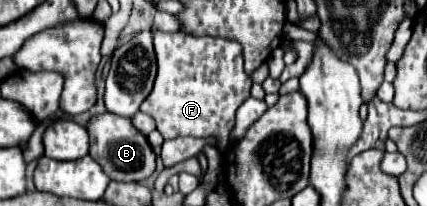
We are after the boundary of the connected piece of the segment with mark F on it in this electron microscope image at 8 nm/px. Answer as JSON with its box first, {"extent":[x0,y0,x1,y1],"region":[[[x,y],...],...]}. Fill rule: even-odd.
{"extent":[140,26,252,148],"region":[[[152,26],[152,36],[158,58],[158,76],[140,110],[156,120],[156,128],[166,140],[180,136],[218,136],[220,148],[224,148],[224,124],[228,122],[228,126],[232,124],[234,128],[236,111],[250,98],[252,78],[244,71],[242,46],[230,38],[192,36],[182,30],[170,34],[156,26]],[[232,78],[236,78],[236,86],[232,86]]]}

